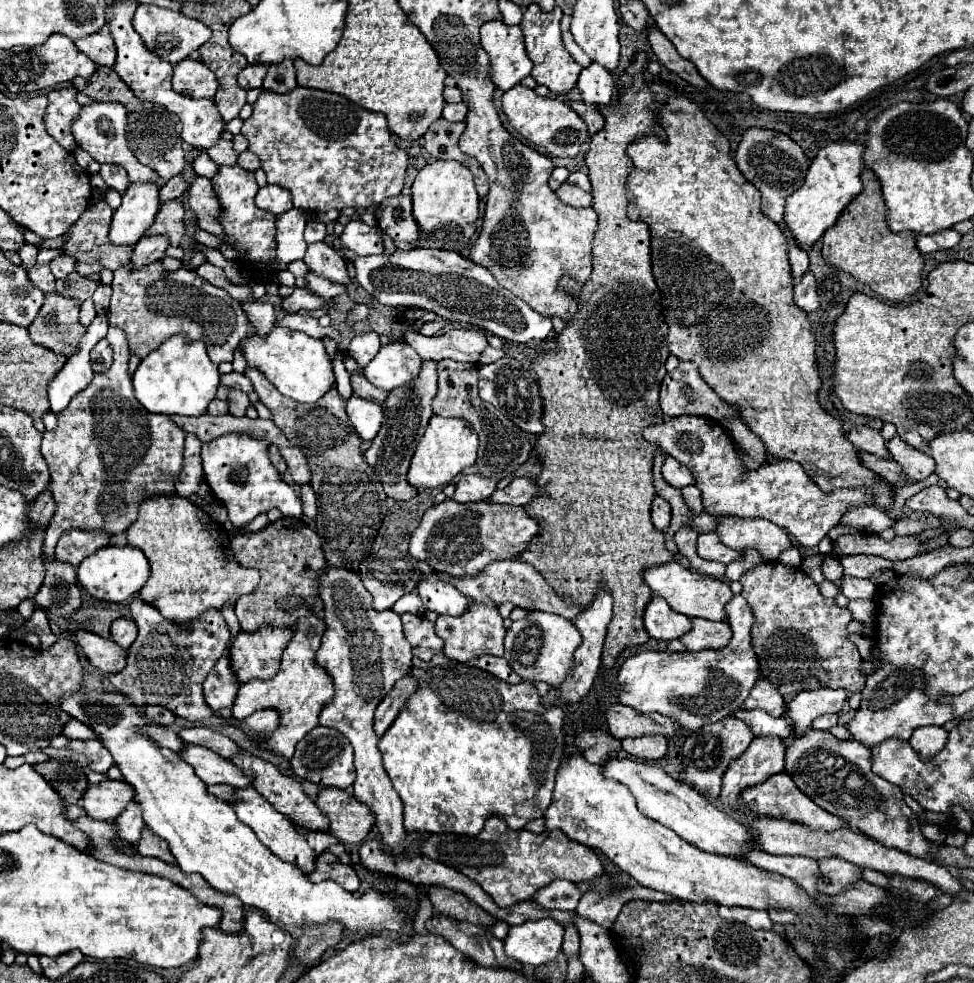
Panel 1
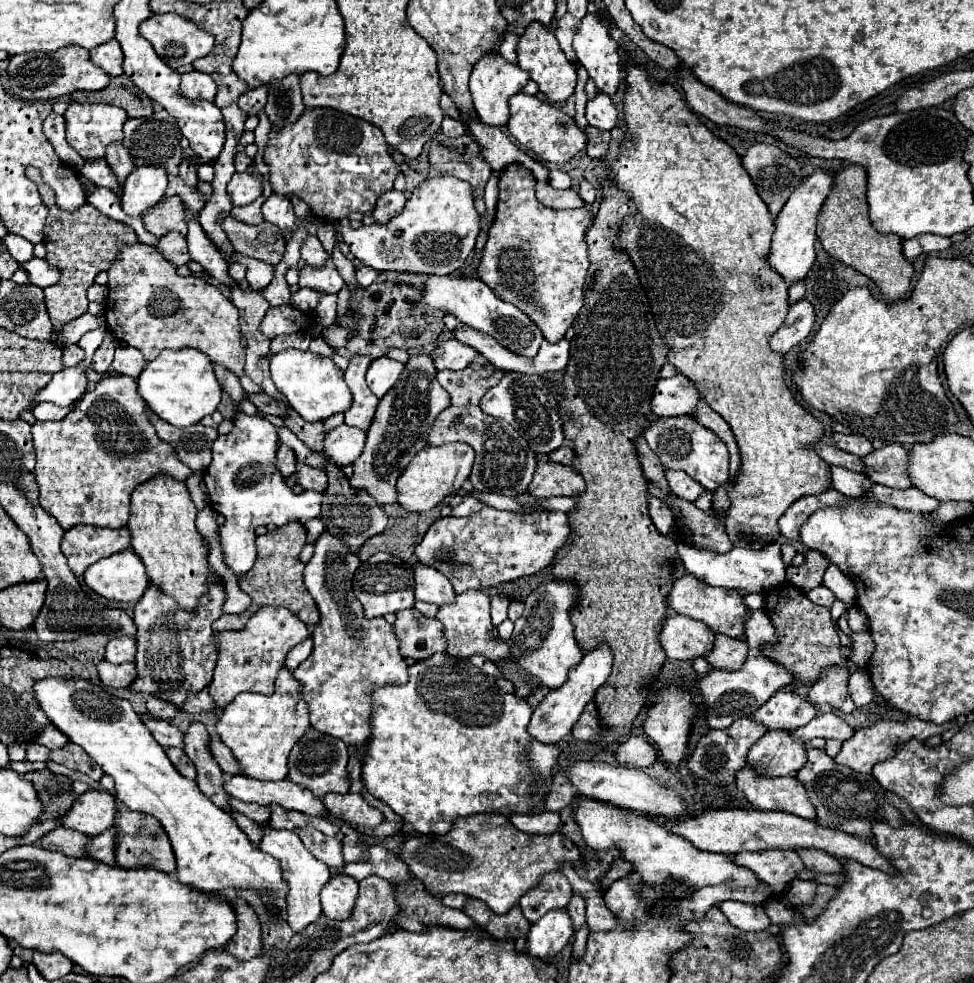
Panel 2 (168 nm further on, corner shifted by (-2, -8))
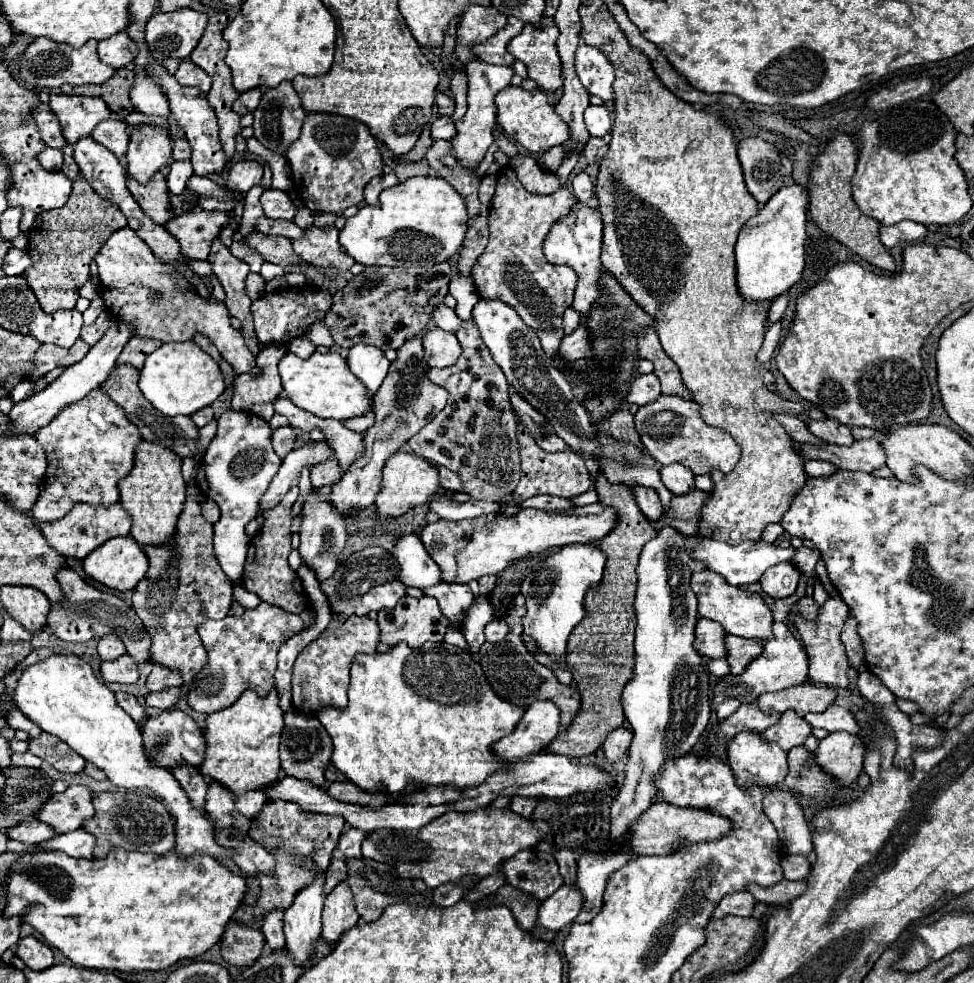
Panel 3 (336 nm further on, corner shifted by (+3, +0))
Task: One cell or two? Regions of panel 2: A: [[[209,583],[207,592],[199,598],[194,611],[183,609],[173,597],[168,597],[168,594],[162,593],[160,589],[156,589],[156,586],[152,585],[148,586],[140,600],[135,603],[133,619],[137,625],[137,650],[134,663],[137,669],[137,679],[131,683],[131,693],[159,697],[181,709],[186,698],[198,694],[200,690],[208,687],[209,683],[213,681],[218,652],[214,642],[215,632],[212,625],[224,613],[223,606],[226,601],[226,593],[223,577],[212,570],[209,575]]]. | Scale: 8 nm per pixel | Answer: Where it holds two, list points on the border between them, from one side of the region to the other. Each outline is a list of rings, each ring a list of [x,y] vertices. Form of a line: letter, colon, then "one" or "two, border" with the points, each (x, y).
A: one

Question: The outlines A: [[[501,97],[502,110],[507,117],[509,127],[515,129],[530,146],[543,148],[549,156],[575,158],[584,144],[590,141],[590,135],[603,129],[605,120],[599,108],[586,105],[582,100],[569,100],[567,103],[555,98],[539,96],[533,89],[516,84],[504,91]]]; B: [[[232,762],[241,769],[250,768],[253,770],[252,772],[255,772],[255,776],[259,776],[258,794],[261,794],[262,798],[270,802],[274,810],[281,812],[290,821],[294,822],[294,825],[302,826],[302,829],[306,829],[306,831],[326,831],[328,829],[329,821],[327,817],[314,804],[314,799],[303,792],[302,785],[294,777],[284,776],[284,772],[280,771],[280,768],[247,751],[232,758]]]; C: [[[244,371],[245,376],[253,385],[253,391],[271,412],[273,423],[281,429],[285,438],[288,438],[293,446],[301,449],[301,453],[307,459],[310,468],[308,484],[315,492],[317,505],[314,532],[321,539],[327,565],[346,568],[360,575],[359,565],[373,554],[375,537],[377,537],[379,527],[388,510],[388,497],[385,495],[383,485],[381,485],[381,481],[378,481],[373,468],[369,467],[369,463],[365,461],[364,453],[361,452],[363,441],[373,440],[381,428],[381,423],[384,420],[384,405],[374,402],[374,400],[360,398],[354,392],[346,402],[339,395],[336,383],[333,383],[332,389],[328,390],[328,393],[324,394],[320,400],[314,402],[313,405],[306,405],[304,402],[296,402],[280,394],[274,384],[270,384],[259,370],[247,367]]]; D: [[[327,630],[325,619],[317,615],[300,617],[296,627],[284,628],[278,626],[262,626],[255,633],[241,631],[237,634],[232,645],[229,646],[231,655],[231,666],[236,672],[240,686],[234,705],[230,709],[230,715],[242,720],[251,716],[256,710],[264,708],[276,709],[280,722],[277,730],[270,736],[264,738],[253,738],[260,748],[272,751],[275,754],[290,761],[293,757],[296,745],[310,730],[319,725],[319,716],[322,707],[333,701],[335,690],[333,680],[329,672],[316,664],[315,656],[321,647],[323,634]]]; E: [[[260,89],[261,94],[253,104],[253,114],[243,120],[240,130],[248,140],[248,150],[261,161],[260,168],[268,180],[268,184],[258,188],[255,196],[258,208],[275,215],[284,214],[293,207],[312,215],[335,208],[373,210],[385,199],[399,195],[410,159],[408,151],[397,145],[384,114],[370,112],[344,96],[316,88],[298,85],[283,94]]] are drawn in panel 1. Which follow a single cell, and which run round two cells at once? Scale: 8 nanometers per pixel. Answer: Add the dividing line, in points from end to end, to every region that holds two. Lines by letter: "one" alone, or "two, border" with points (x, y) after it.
A: two, border (565, 103), (581, 118), (586, 125), (589, 135)
B: one
C: two, border (346, 402), (345, 412), (348, 415), (349, 422), (362, 441)
D: two, border (295, 628), (282, 651), (279, 667), (276, 672), (270, 678), (254, 677), (240, 683)
E: two, border (268, 183), (284, 187), (292, 196), (291, 202), (293, 206)

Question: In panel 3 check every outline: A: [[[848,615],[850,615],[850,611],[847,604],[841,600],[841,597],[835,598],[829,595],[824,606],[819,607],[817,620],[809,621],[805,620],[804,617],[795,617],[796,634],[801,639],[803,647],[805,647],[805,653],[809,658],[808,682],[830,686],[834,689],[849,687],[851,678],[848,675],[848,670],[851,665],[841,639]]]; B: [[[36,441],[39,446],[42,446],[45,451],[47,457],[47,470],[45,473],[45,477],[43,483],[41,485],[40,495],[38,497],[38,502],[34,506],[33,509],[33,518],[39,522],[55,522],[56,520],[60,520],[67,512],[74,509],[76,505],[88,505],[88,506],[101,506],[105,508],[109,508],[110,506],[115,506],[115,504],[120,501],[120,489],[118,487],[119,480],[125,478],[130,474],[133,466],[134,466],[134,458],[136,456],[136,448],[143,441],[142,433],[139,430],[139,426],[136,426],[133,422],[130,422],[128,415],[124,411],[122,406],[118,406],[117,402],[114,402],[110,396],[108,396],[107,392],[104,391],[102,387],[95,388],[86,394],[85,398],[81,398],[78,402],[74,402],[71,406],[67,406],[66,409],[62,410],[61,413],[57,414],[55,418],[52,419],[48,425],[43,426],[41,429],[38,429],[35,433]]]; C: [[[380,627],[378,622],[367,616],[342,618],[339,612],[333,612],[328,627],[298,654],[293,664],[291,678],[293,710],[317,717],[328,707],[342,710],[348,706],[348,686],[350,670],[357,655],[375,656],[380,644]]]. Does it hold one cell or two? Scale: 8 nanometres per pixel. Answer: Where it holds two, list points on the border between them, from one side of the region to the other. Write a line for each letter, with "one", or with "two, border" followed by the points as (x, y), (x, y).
A: one
B: one
C: one

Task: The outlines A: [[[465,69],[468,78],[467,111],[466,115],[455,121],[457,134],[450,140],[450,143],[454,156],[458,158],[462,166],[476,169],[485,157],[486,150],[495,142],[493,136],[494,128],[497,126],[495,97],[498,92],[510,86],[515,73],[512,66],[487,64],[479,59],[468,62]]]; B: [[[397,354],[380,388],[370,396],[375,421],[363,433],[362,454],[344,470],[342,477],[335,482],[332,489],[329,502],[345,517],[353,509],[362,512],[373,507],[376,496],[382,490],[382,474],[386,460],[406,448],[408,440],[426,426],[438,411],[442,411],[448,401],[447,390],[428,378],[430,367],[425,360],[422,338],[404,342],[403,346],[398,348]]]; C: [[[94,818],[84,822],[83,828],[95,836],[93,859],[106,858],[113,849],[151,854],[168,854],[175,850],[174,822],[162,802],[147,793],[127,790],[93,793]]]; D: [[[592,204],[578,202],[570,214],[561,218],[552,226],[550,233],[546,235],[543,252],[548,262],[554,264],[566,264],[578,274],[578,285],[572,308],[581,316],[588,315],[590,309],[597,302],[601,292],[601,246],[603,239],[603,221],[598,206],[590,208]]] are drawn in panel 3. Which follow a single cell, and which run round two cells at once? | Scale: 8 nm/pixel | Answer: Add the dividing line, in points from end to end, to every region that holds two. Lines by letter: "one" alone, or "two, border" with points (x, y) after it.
A: one
B: one
C: one
D: one

